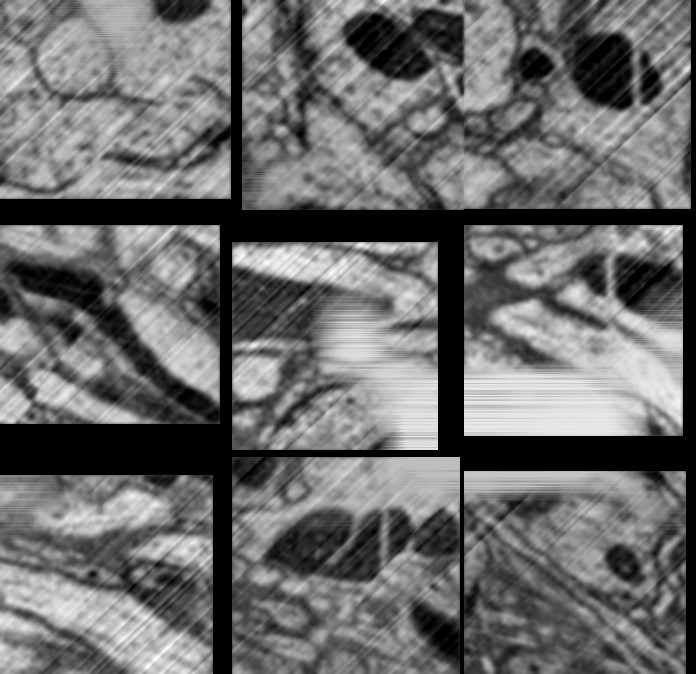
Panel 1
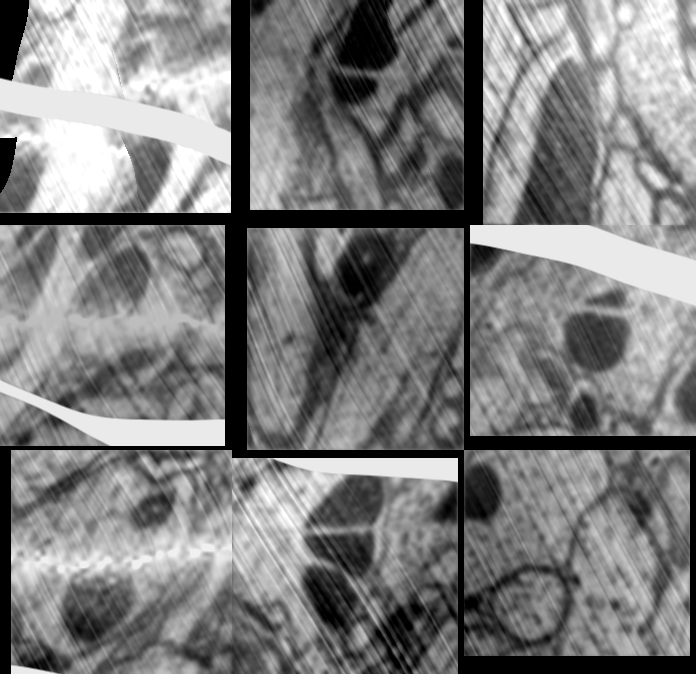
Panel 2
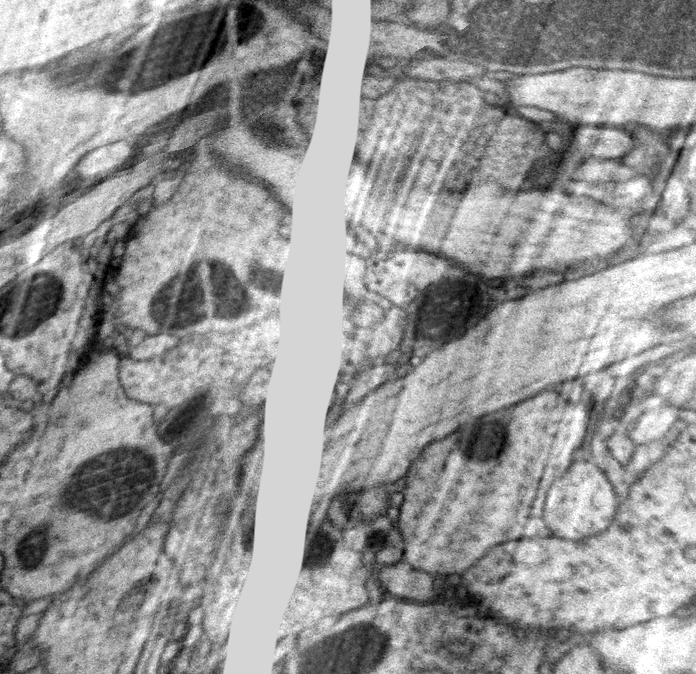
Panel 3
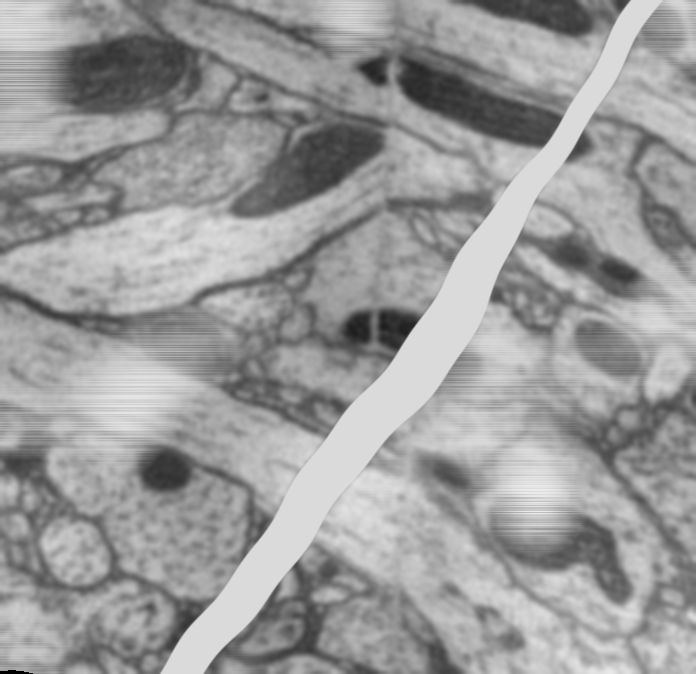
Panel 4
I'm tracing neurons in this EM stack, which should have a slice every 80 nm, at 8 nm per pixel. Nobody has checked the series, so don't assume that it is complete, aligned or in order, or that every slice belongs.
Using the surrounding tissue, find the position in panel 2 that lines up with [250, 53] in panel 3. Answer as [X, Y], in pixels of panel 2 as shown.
[383, 94]

